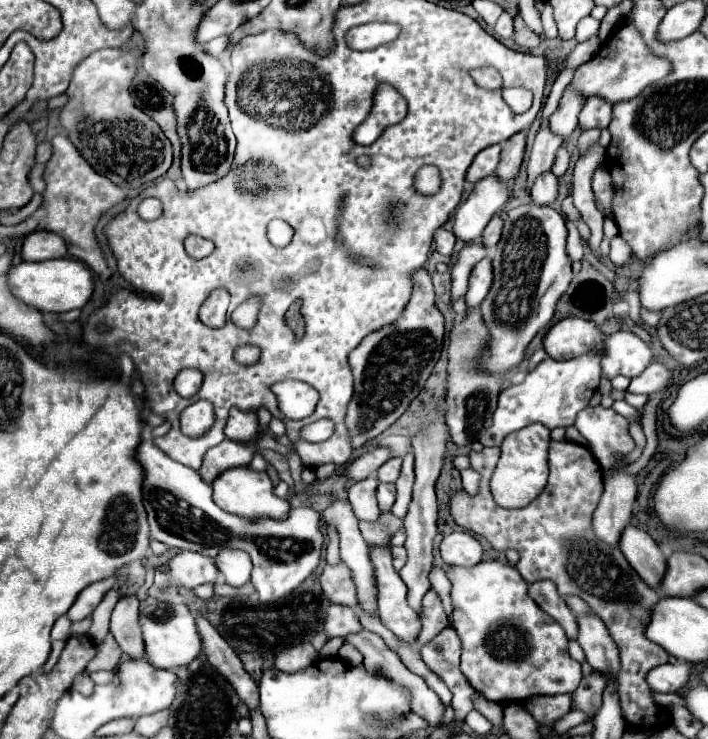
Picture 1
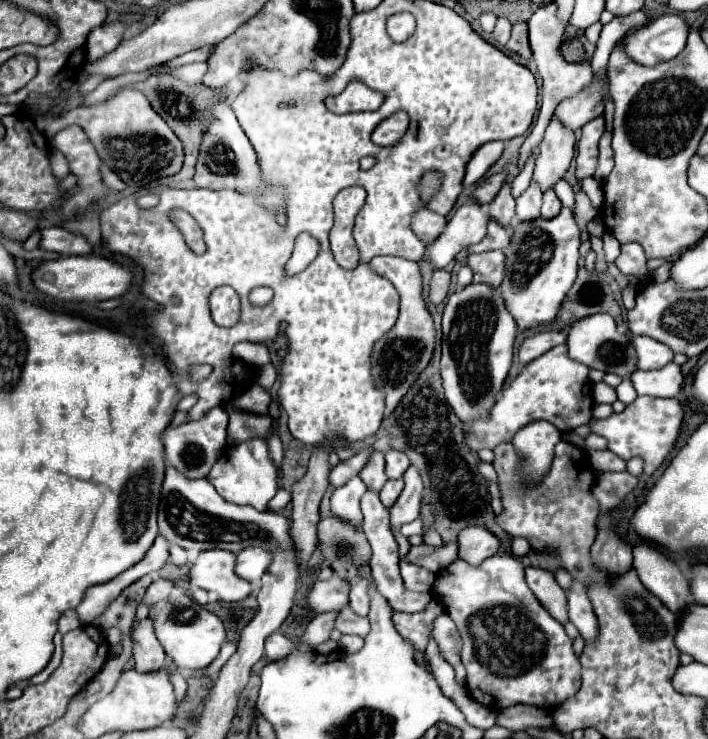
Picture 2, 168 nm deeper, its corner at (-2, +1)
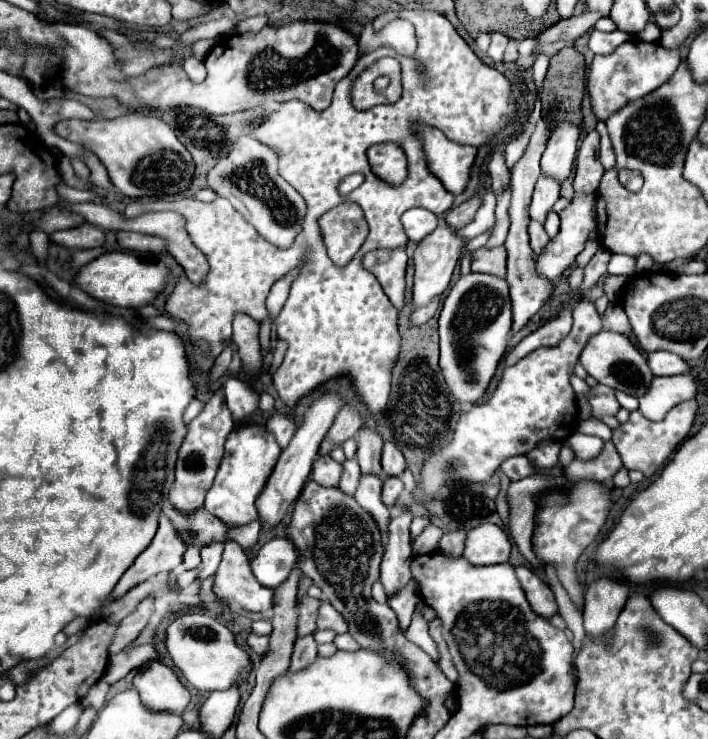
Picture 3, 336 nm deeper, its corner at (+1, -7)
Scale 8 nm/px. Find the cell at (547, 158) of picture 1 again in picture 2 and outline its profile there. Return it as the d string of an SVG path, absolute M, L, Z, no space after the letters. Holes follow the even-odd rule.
M530 184L530 188L516 198L516 216L520 222L532 222L540 218L540 208L542 208L542 192L538 190L538 184Z

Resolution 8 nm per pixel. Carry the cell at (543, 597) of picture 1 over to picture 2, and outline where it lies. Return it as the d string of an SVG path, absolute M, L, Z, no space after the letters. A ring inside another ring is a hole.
M528 566L526 568L526 582L530 586L530 590L534 592L534 596L538 598L538 602L560 622L566 624L568 622L568 608L566 608L566 592L558 586L558 582L554 580L554 574L542 568L534 568Z

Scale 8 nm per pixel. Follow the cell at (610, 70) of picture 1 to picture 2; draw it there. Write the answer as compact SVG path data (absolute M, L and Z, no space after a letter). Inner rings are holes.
M592 82L586 90L582 90L576 98L564 100L558 108L556 108L556 118L570 128L572 132L580 130L584 124L588 124L590 120L594 120L596 116L604 114L604 84Z

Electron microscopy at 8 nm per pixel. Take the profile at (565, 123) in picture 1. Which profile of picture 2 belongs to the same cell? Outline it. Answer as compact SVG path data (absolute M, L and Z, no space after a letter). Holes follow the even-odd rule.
M552 118L546 128L546 136L540 146L540 156L536 158L536 168L532 180L540 184L540 190L546 192L560 182L570 166L574 156L576 136L572 130L562 126L556 118Z

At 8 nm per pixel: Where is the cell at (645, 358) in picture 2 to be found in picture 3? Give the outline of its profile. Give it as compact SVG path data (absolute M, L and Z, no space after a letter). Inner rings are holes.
M665 350L649 352L647 364L649 364L649 368L655 376L675 376L675 374L681 374L681 372L689 370L689 366L683 358L679 358L673 352L665 352Z

